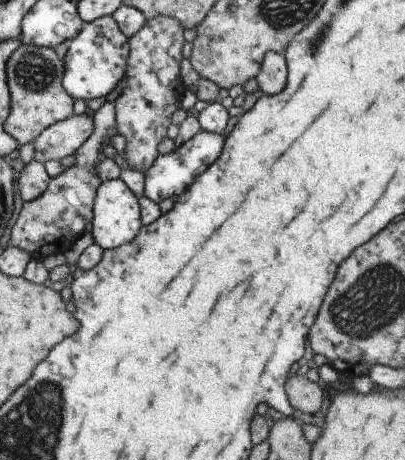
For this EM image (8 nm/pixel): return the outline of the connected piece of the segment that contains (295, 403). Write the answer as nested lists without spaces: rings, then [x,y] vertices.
[[[292,376],[287,380],[285,391],[292,408],[308,414],[318,412],[316,406],[322,404],[322,390],[318,384],[310,384],[304,376]]]

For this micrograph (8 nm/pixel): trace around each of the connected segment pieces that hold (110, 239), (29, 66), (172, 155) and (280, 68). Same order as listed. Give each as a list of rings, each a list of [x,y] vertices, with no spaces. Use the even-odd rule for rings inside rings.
[[[110,179],[97,188],[91,220],[93,239],[103,249],[115,249],[134,240],[141,229],[141,208],[139,198],[130,191],[122,179]]]
[[[21,44],[6,63],[6,74],[11,94],[11,111],[4,130],[19,146],[32,143],[55,122],[73,115],[73,98],[63,85],[63,62],[53,48]]]
[[[205,130],[197,132],[192,139],[177,146],[168,154],[159,154],[151,167],[145,172],[145,195],[152,202],[160,203],[174,194],[186,192],[186,188],[220,156],[224,138],[222,133],[213,133]]]
[[[268,51],[255,78],[264,94],[282,92],[286,84],[286,62],[283,53]]]

